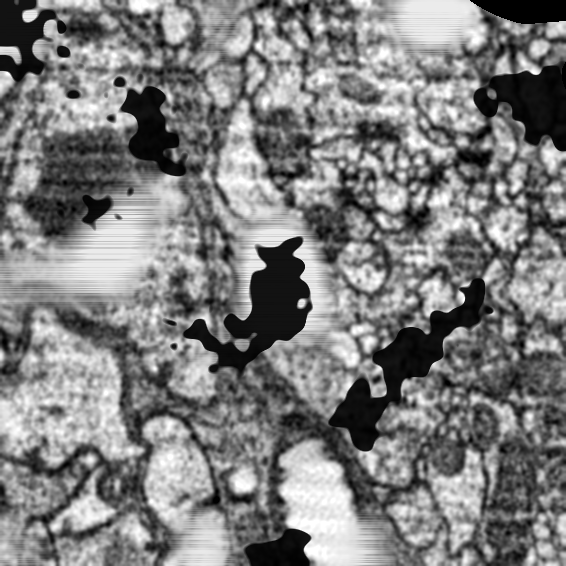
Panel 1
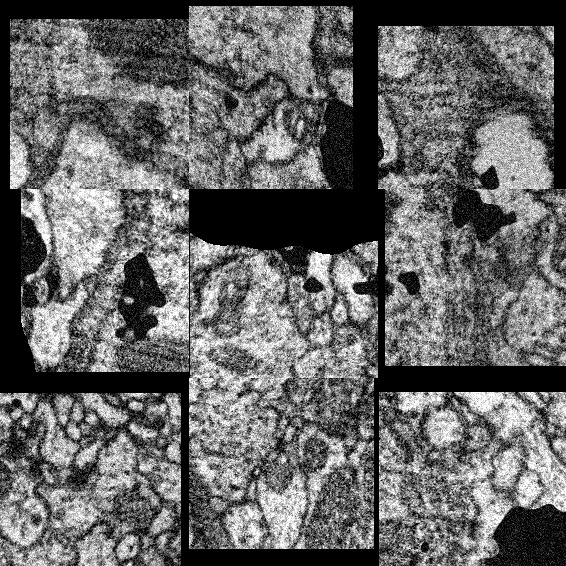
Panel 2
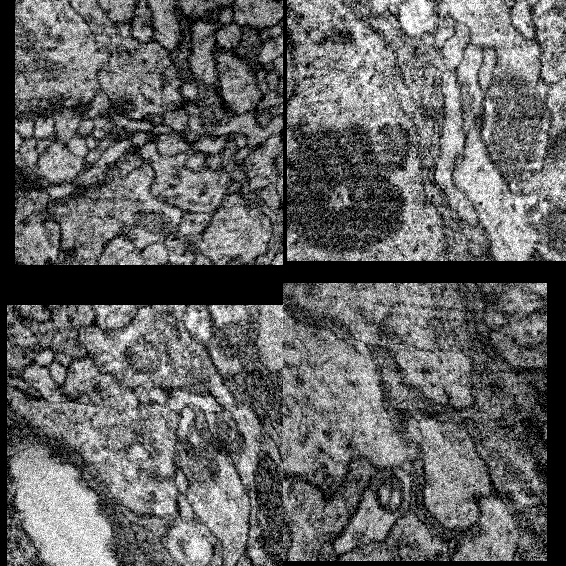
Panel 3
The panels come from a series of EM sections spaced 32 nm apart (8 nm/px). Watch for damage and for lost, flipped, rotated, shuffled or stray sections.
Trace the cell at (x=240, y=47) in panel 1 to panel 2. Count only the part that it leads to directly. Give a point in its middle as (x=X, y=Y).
(x=508, y=465)

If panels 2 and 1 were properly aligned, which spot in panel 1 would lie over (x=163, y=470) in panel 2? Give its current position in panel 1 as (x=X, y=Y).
(x=492, y=213)

